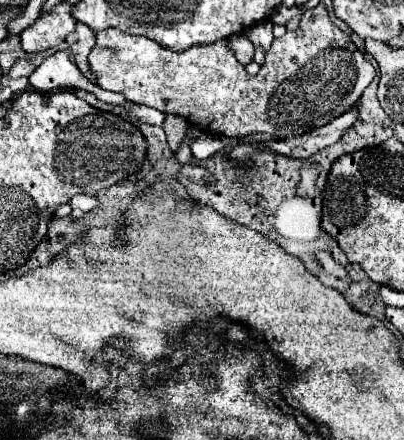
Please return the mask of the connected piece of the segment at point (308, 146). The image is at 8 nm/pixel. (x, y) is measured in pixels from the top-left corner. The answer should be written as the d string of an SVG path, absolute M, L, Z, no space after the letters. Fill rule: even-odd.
M353 107L349 111L345 111L345 115L339 115L337 119L333 119L331 123L317 127L305 135L293 137L293 139L283 139L283 141L271 141L265 143L265 147L269 147L271 151L279 153L279 155L289 155L289 157L301 157L307 159L311 155L315 155L317 151L337 143L355 123L359 111Z

